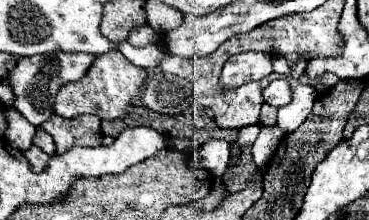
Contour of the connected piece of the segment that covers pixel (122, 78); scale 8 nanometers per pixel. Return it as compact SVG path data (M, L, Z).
M109 50L95 58L95 62L91 64L91 70L79 82L65 84L57 92L55 114L63 118L75 118L81 114L95 114L101 120L123 118L127 108L131 106L131 100L137 96L145 80L147 80L147 72L143 68L131 64L121 52Z

